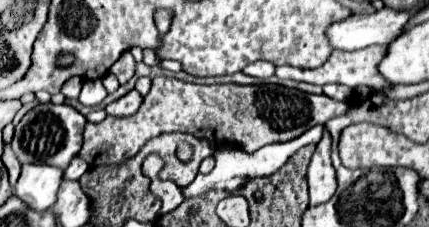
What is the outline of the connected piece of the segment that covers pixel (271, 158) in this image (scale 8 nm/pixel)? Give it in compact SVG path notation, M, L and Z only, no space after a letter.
M314 126L314 128L310 128L308 132L304 132L302 136L294 138L294 140L290 140L290 142L268 144L268 146L264 146L264 148L252 152L252 154L248 154L248 152L240 150L240 148L216 152L216 154L214 154L214 158L216 158L216 166L214 166L214 170L212 170L210 174L206 174L206 176L198 174L196 180L194 180L190 186L182 188L184 198L198 196L198 194L204 194L204 192L208 192L208 190L226 190L226 192L232 192L232 190L242 188L242 186L244 186L248 180L252 180L252 178L270 176L270 174L274 174L282 164L286 164L286 160L288 160L298 148L302 148L302 146L306 146L306 144L318 144L320 138L322 138L322 132L324 132L322 126Z

